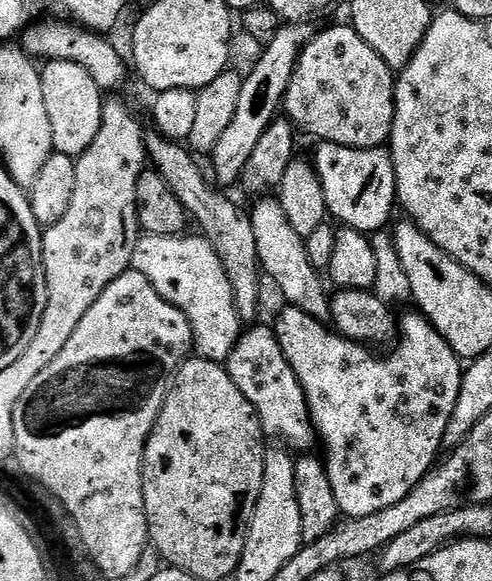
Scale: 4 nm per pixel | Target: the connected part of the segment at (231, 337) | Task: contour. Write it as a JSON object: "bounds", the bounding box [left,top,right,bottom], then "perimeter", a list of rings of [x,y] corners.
{"bounds":[132,236,244,363],"perimeter":[[[139,236],[132,255],[132,267],[140,271],[140,275],[144,275],[168,303],[184,311],[192,327],[197,356],[225,363],[244,332],[244,322],[238,317],[232,283],[224,271],[224,263],[220,263],[220,255],[216,255],[212,243],[205,237],[190,236]]]}

